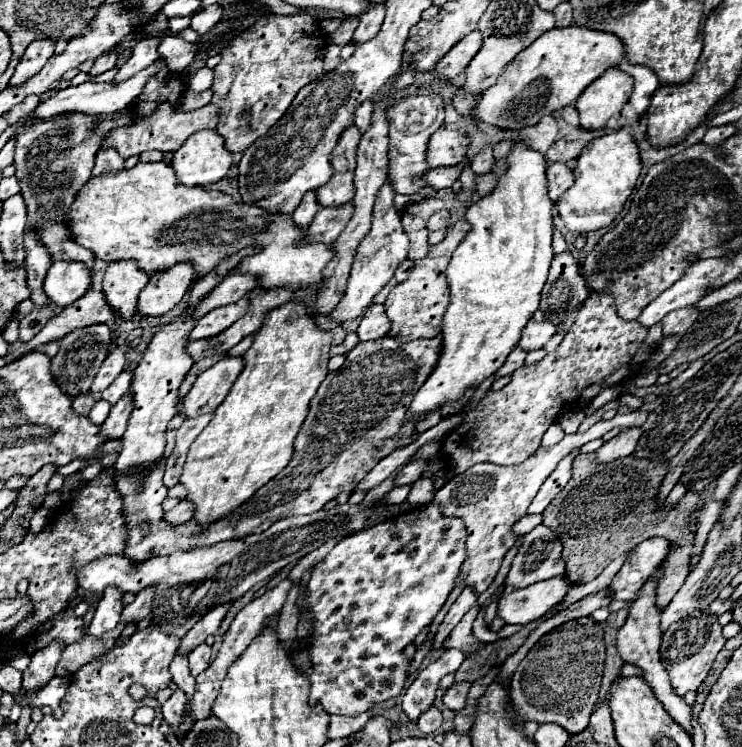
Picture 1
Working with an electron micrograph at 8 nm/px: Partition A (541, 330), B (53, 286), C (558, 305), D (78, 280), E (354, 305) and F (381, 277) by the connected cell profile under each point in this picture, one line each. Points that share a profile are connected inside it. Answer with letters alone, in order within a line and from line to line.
A
B D
C
E F

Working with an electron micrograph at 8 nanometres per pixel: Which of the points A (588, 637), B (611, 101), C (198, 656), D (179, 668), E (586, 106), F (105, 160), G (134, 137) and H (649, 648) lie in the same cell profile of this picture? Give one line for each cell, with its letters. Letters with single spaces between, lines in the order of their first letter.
A
B E
C
D
F
G
H

